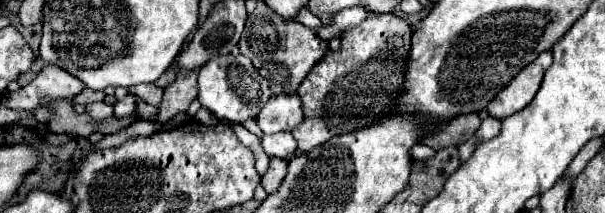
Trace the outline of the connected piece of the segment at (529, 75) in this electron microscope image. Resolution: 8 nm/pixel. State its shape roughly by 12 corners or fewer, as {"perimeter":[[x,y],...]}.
{"perimeter":[[544,51],[504,87],[488,113],[506,119],[540,89],[552,53]]}

